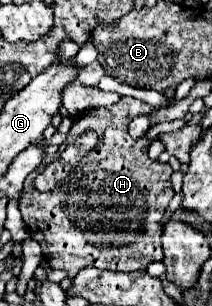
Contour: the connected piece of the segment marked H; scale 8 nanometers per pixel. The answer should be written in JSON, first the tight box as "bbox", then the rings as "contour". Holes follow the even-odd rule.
{"bbox":[18,96,174,278],"contour":[[[128,96],[108,108],[92,110],[82,116],[76,126],[96,130],[98,144],[80,160],[74,174],[62,180],[62,184],[54,190],[38,192],[33,183],[36,175],[49,164],[48,160],[44,160],[25,179],[18,206],[26,226],[30,228],[30,236],[42,246],[50,268],[66,270],[68,278],[74,278],[88,266],[96,266],[100,270],[136,272],[146,270],[150,262],[162,260],[160,218],[174,196],[170,186],[172,168],[148,158],[150,142],[146,135],[134,140],[128,132],[128,124],[136,116],[152,114],[154,110],[154,106]],[[104,226],[116,226],[116,230],[106,232]],[[92,246],[128,246],[130,250],[92,250]]]}

